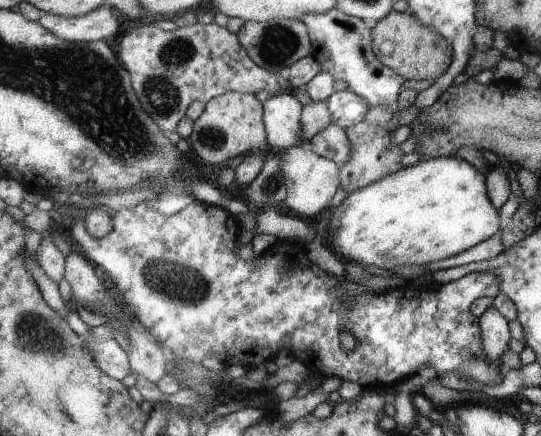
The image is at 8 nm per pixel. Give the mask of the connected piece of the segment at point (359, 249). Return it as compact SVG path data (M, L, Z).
M459 156L438 157L420 161L416 166L403 167L383 180L377 180L357 192L353 192L333 210L330 224L333 238L333 252L341 254L345 260L358 265L377 265L389 269L394 265L429 265L437 260L457 256L464 250L477 246L499 232L501 218L499 208L489 197L486 172Z

